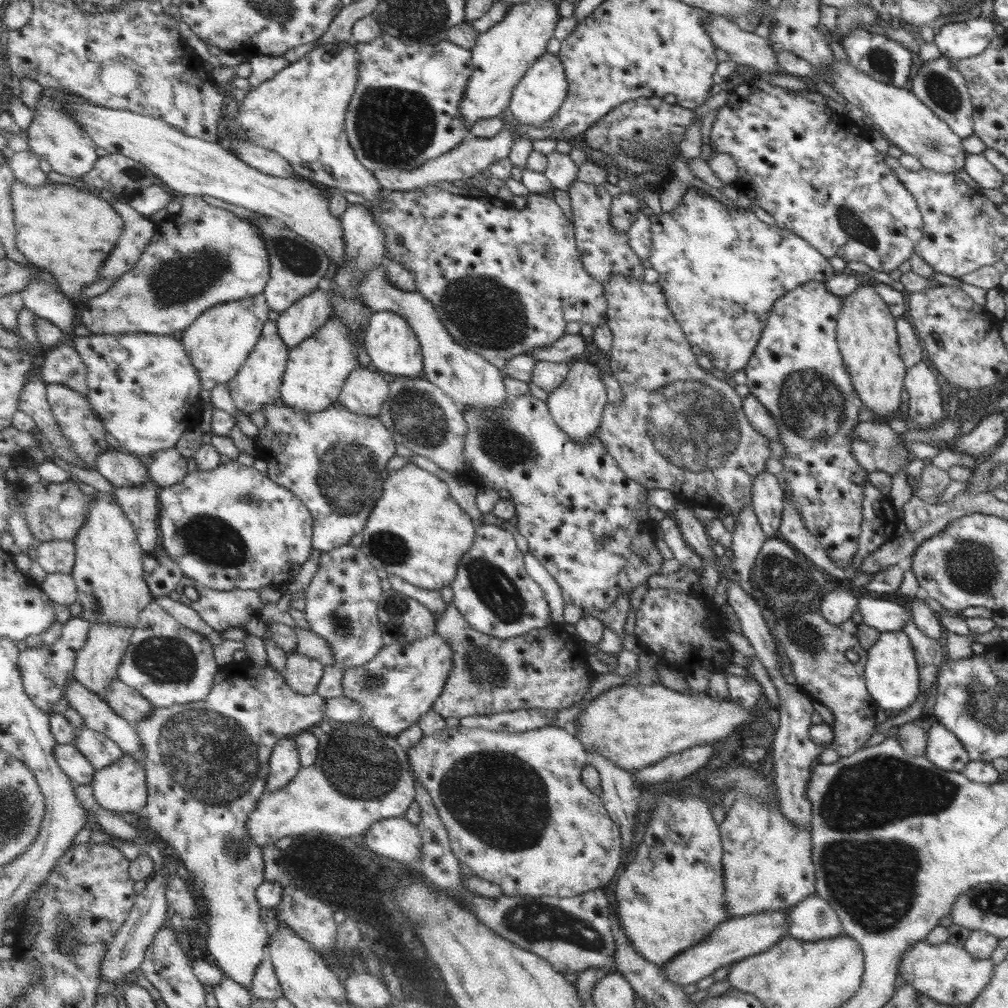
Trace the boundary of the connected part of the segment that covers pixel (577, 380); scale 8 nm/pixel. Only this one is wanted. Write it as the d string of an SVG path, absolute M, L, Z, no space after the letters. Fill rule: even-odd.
M579 360L570 364L567 379L548 395L548 407L557 426L561 427L575 442L587 442L596 435L601 424L603 410L607 408L608 387L603 382L603 373L594 361Z

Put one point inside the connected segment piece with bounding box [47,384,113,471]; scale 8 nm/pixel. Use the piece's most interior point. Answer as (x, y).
(80, 423)

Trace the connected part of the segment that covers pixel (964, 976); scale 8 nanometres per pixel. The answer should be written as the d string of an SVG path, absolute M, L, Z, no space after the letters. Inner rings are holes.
M919 940L909 950L902 952L897 965L899 983L910 984L919 995L931 998L939 1004L969 1005L985 988L992 977L993 964L989 959L973 958L969 953L953 946L941 943L927 944Z

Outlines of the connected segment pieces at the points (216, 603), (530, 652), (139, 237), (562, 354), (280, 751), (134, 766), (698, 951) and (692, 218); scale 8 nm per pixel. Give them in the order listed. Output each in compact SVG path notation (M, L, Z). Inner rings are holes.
M184 575L184 578L179 582L176 592L180 595L180 602L188 605L191 609L194 609L209 626L212 626L215 630L221 632L227 630L227 628L235 628L236 626L243 627L251 618L258 617L261 610L265 608L263 604L263 598L261 598L261 592L257 590L241 590L236 589L233 591L219 591L209 589L207 586L192 580ZM187 586L193 587L198 592L199 598L197 600L191 600L185 596L185 588Z
M452 602L437 622L436 632L443 635L453 650L454 667L446 682L444 692L436 700L432 710L443 718L461 720L469 716L500 714L513 710L563 710L583 700L589 686L599 674L589 666L589 652L585 642L574 632L565 631L564 625L551 624L532 630L520 637L495 638L475 630Z
M127 199L111 203L123 218L123 234L101 269L100 280L115 280L133 269L155 237L158 223L155 219L144 217L137 212Z
M565 333L557 342L546 348L536 350L531 356L537 361L571 363L576 357L581 356L585 348L583 338L580 335Z
M286 736L275 746L270 760L270 775L267 780L269 790L285 788L302 768L300 751L294 736Z
M126 754L115 764L95 773L94 795L97 802L112 812L141 815L148 804L148 778L144 763Z
M787 909L731 917L725 922L720 922L704 940L696 942L695 945L688 947L683 953L679 953L671 961L667 961L661 966L666 977L675 984L687 986L687 984L693 984L695 981L711 975L720 966L731 966L743 958L753 957L755 954L767 950L781 937L786 936Z
M689 188L683 195L682 202L673 210L662 212L661 215L655 217L652 215L652 218L651 234L653 234L653 249L651 249L649 262L651 262L653 268L659 274L658 283L661 285L661 288L668 298L668 305L680 322L680 325L684 328L685 334L692 344L695 344L697 348L700 348L701 353L707 355L707 358L709 358L713 367L729 374L733 374L735 371L743 369L744 366L748 364L748 361L756 348L756 341L760 337L761 331L766 323L767 313L771 310L776 298L801 286L804 282L813 280L815 282L821 282L836 274L825 257L821 256L817 250L809 246L805 240L798 238L795 234L789 233L789 230L763 223L761 220L757 219L755 213L751 212L748 208L741 209L739 207L737 211L735 211L735 209L727 208L725 205L721 205L717 199L698 188Z

